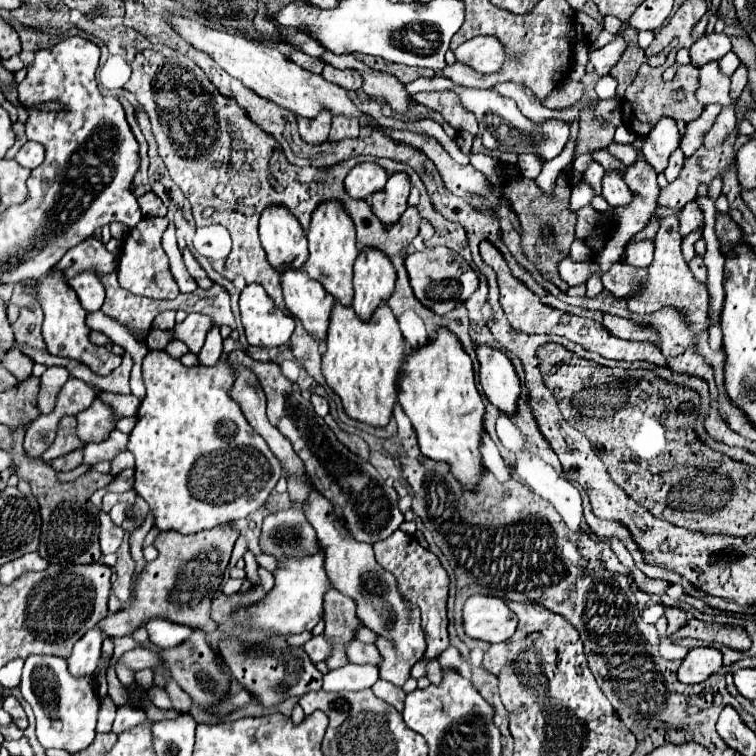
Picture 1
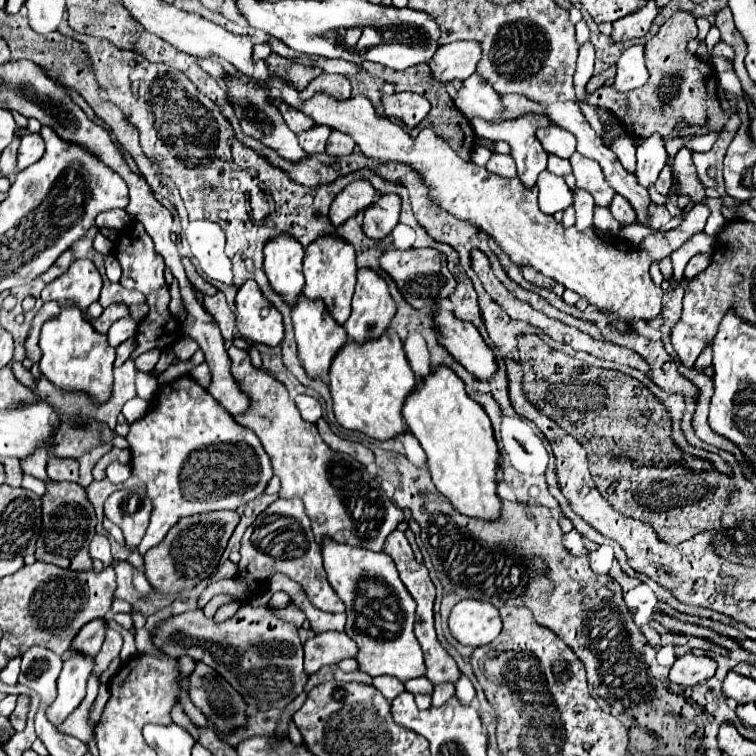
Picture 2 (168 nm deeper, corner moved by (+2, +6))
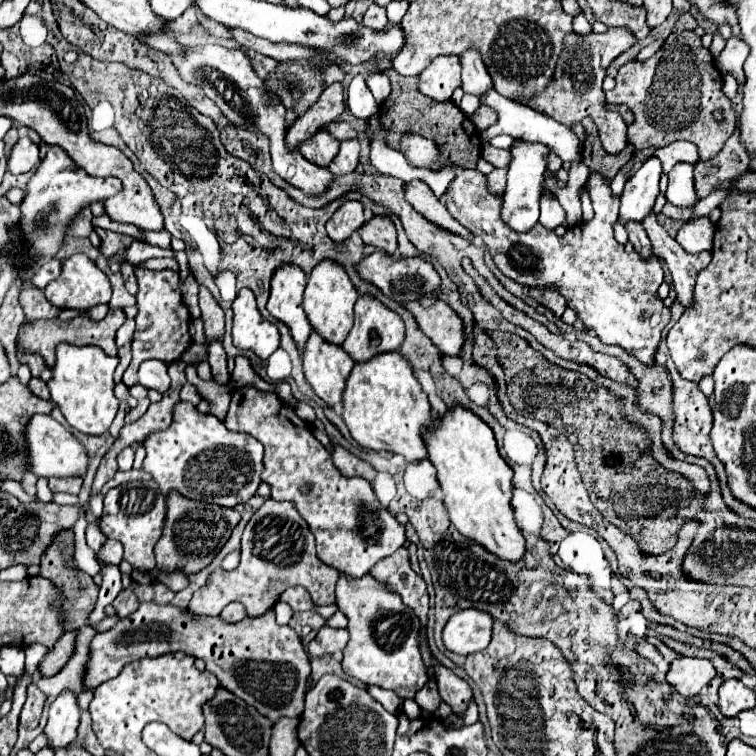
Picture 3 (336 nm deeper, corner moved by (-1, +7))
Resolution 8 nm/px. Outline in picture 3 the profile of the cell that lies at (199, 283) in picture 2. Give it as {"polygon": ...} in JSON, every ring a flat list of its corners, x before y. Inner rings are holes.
{"polygon":[[200,286,200,310,202,310,202,322,204,322,204,334,206,342,204,346,210,346,210,342,222,342,224,338,224,312,218,306,218,302,206,292,206,288]]}

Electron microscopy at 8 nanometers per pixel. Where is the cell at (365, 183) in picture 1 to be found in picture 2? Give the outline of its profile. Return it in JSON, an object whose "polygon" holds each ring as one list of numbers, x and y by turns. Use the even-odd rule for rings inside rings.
{"polygon":[[357,179,349,183,333,201,329,217,333,225,341,225,347,221,347,217,353,217,355,213,363,211,367,205,373,203,373,197,377,195,375,187,369,183,369,179]]}

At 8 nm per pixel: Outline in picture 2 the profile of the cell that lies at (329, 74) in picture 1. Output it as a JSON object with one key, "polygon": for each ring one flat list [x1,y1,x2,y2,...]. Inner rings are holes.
{"polygon":[[321,73,307,85,307,93,317,93,319,89,333,93,335,97,349,97,351,95,351,83,345,75,329,75]]}

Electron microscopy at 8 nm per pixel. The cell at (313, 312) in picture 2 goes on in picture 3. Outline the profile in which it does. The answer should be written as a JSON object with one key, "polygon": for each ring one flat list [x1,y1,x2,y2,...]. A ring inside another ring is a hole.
{"polygon":[[312,332,306,352,302,354,302,362,306,380,316,396,320,396,330,408,342,402,346,380,354,366,346,352,342,352,342,348,334,348,334,344,326,344,326,340]]}

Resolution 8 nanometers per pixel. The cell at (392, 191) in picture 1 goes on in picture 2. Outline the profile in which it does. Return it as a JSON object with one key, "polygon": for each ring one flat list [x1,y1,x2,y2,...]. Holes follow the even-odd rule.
{"polygon":[[381,195,373,205,365,209,363,231,371,239,381,239,393,231,399,223,401,197,399,195]]}

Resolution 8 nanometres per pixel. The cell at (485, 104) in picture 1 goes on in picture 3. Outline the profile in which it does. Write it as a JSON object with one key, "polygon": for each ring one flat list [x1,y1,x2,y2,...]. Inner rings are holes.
{"polygon":[[470,48,460,54,460,66,462,66,462,90,464,92,482,94,492,86,490,74,476,48]]}

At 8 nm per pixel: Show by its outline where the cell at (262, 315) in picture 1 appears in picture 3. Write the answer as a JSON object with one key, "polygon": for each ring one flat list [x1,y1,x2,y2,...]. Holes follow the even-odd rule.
{"polygon":[[242,288,232,304,232,342,238,350,254,350,254,354,266,360,278,346,278,328,272,322,262,320,252,290]]}

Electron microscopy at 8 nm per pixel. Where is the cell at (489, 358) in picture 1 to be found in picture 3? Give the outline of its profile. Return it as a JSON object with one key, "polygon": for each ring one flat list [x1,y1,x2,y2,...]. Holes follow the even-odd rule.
{"polygon":[[422,296,420,300,402,306,414,316,418,328,430,336,440,354,458,356,464,344,462,320,446,302,436,300,436,296]]}

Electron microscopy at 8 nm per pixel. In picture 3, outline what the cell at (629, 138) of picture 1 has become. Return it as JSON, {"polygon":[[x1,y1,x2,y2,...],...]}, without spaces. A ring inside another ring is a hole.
{"polygon":[[490,88,490,92,484,92,484,94,480,96,480,102,486,104,486,106,490,106,490,108,494,108,494,110,498,112,498,122,496,122,492,128,488,128,486,132,482,132,484,142,490,142,496,134,508,134,508,136,512,136,514,140,542,142,542,144,546,144,554,154,558,154,562,160,564,160,564,144,566,144,568,156,578,158,578,154,580,154,580,150,582,150,582,142,580,142,574,134,566,134,566,138,564,138,564,126,562,126,560,122,556,122,556,120,552,120,552,118,546,118,546,116,542,116,540,112,534,112,532,108,518,104,516,100,510,100,510,98,500,96,494,88]]}

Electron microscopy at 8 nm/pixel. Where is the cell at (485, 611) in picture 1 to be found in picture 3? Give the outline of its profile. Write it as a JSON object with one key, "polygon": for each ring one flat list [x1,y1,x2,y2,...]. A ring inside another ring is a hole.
{"polygon":[[462,610,450,616,450,620,444,626,442,640,446,650,454,654,474,654,490,642,492,632,492,620,486,616,486,612,478,610]]}

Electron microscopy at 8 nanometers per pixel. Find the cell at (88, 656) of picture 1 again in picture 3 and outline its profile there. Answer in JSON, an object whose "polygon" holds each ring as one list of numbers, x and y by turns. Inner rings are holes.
{"polygon":[[62,692,50,706,48,724,44,734,52,750,68,748,76,742,76,730,80,724,80,708,76,704,76,694]]}

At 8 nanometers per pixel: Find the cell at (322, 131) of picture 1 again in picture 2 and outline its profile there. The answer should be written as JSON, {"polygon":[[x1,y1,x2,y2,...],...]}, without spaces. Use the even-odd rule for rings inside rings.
{"polygon":[[315,125,303,133,299,133,299,145,303,147,303,151,307,153,321,153,325,151,325,141,331,133,331,127,327,125]]}

